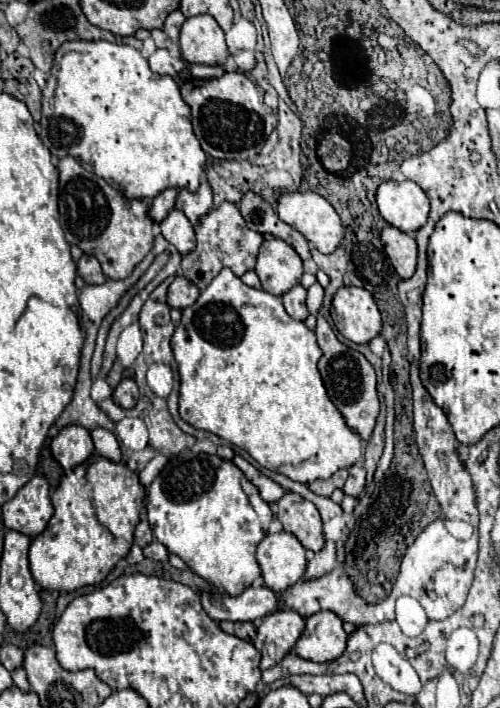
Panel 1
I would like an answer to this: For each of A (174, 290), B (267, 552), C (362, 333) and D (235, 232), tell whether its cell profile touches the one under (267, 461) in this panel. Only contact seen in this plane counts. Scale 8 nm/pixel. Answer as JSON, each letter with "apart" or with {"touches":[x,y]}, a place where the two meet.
{"A":{"touches":[192,303]},"B":"apart","C":"apart","D":{"touches":[218,273]}}

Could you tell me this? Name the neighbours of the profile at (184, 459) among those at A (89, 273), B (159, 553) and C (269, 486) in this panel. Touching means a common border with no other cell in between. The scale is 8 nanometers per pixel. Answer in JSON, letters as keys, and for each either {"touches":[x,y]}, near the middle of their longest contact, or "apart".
{"A":"apart","B":{"touches":[163,544]},"C":{"touches":[237,467]}}

